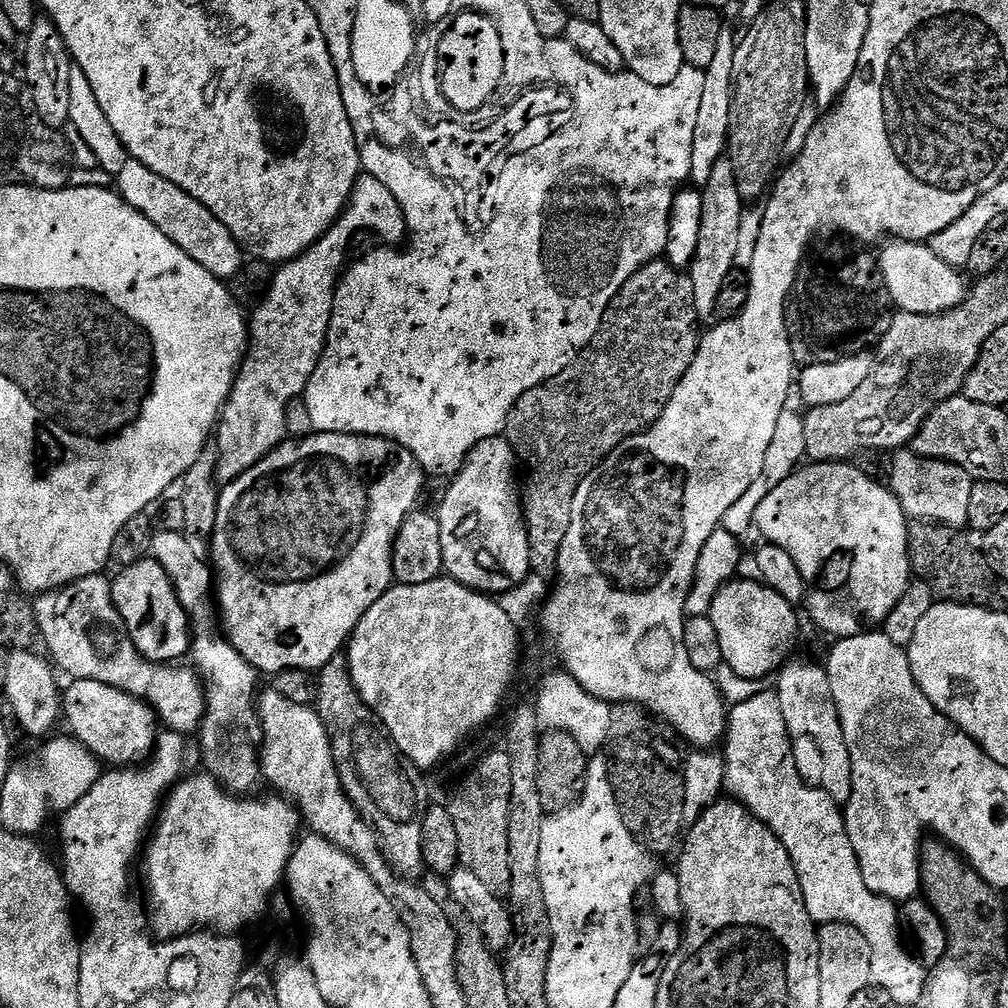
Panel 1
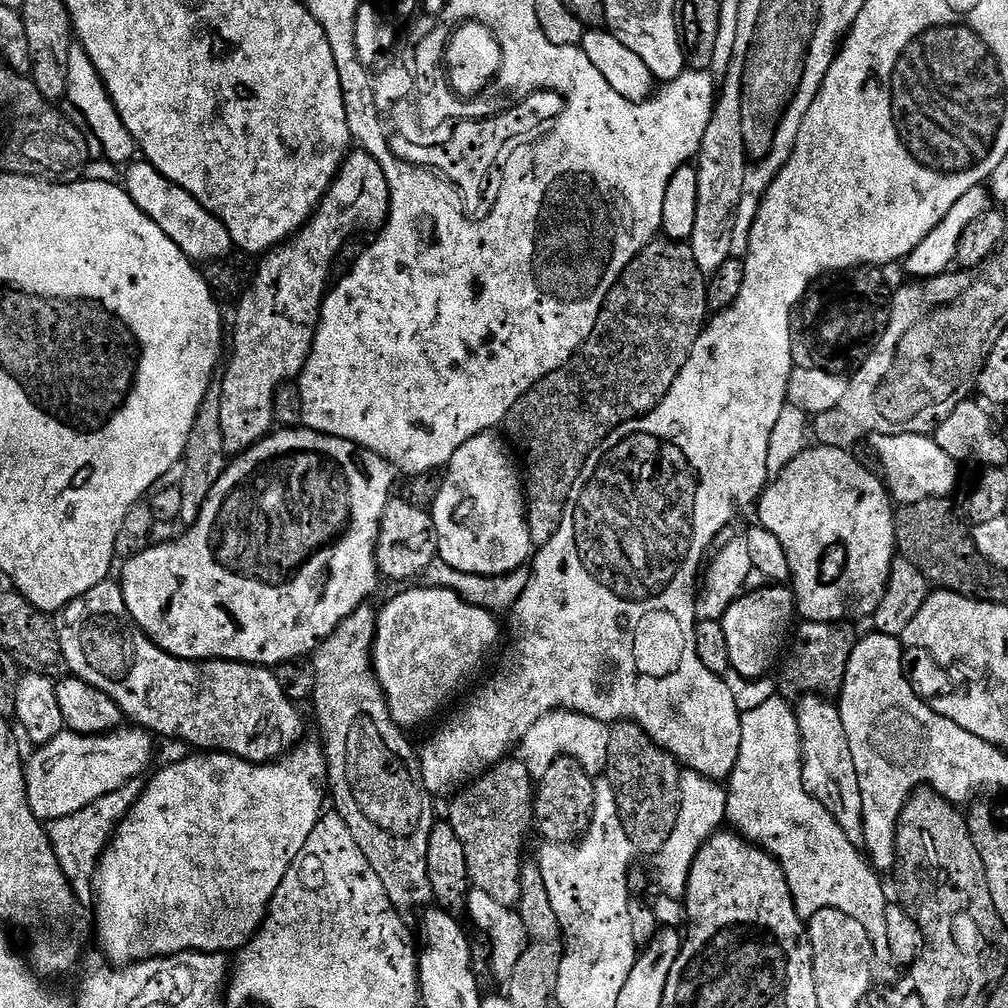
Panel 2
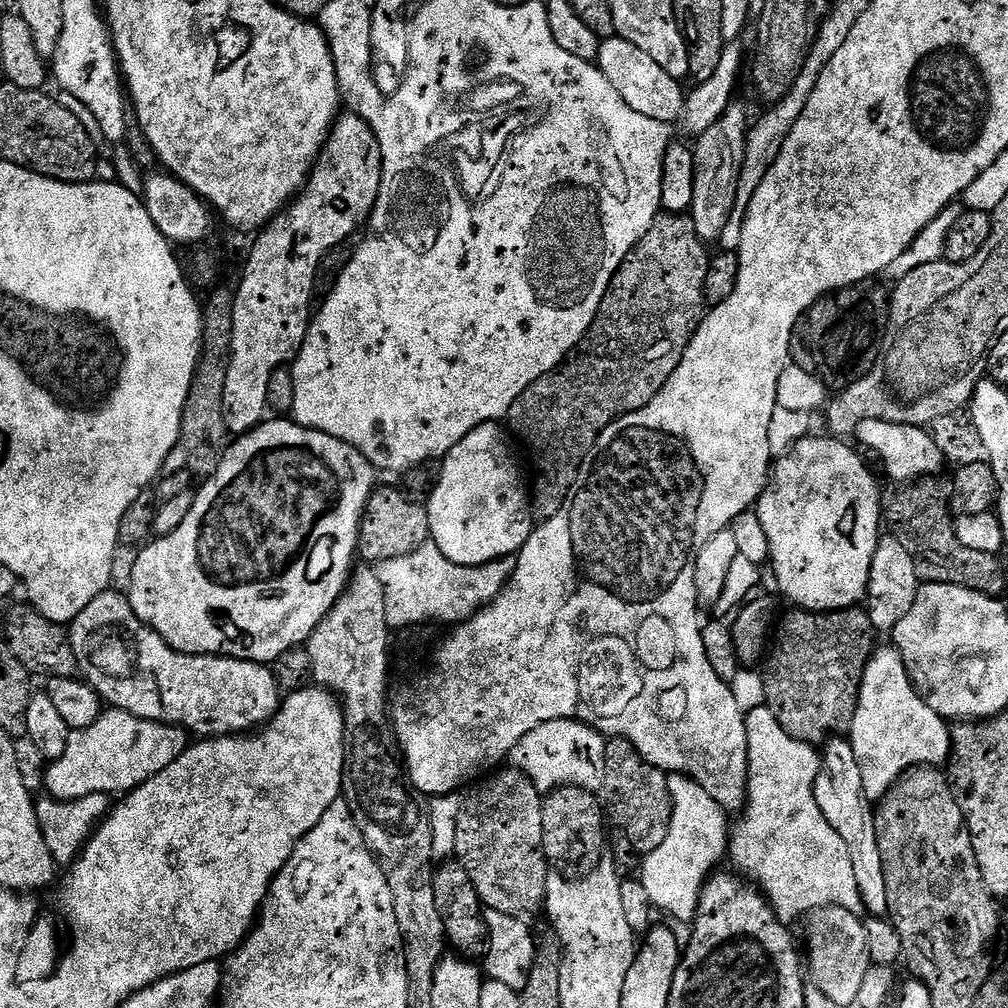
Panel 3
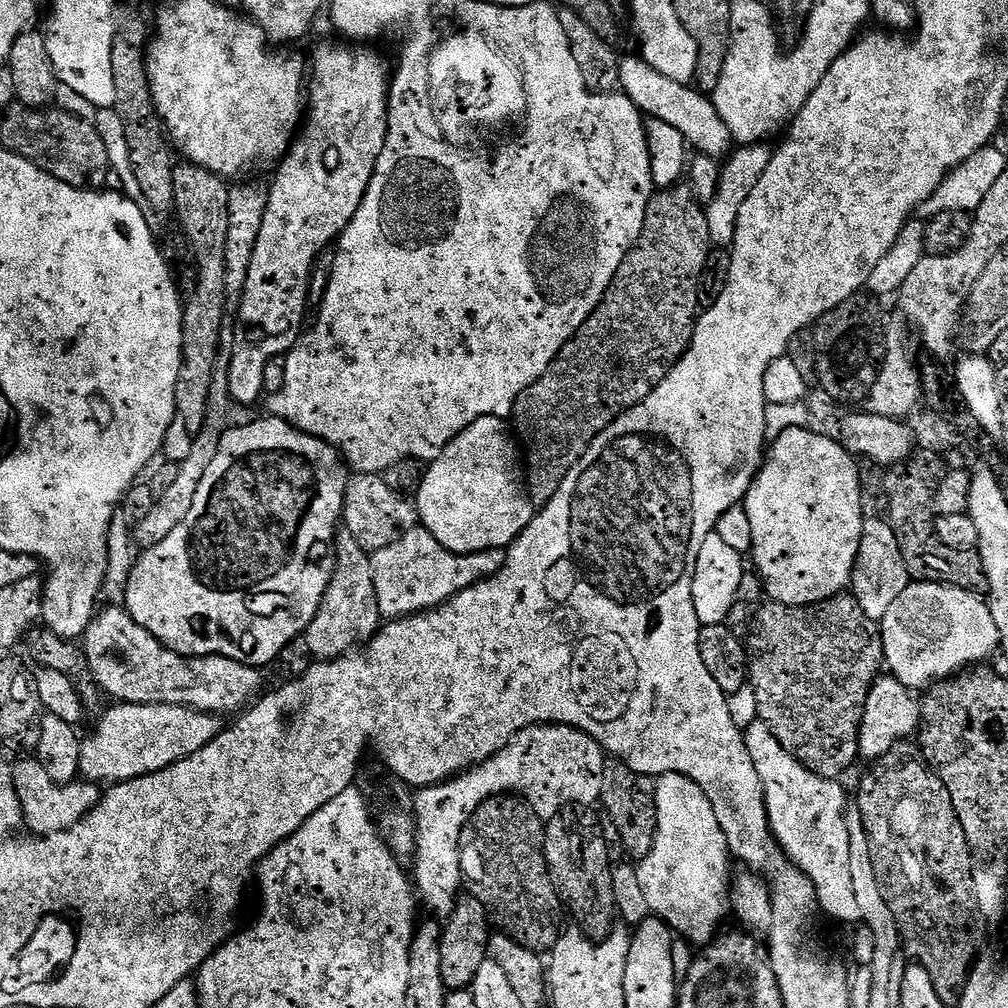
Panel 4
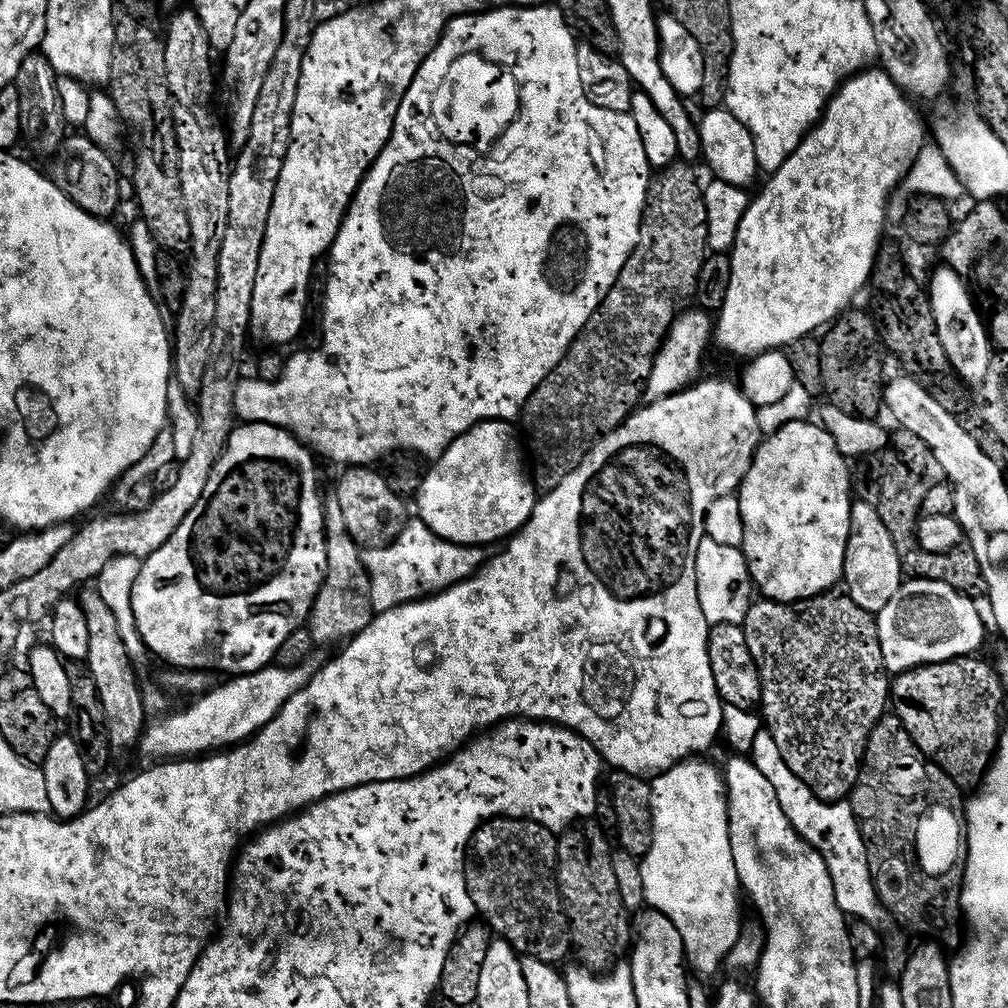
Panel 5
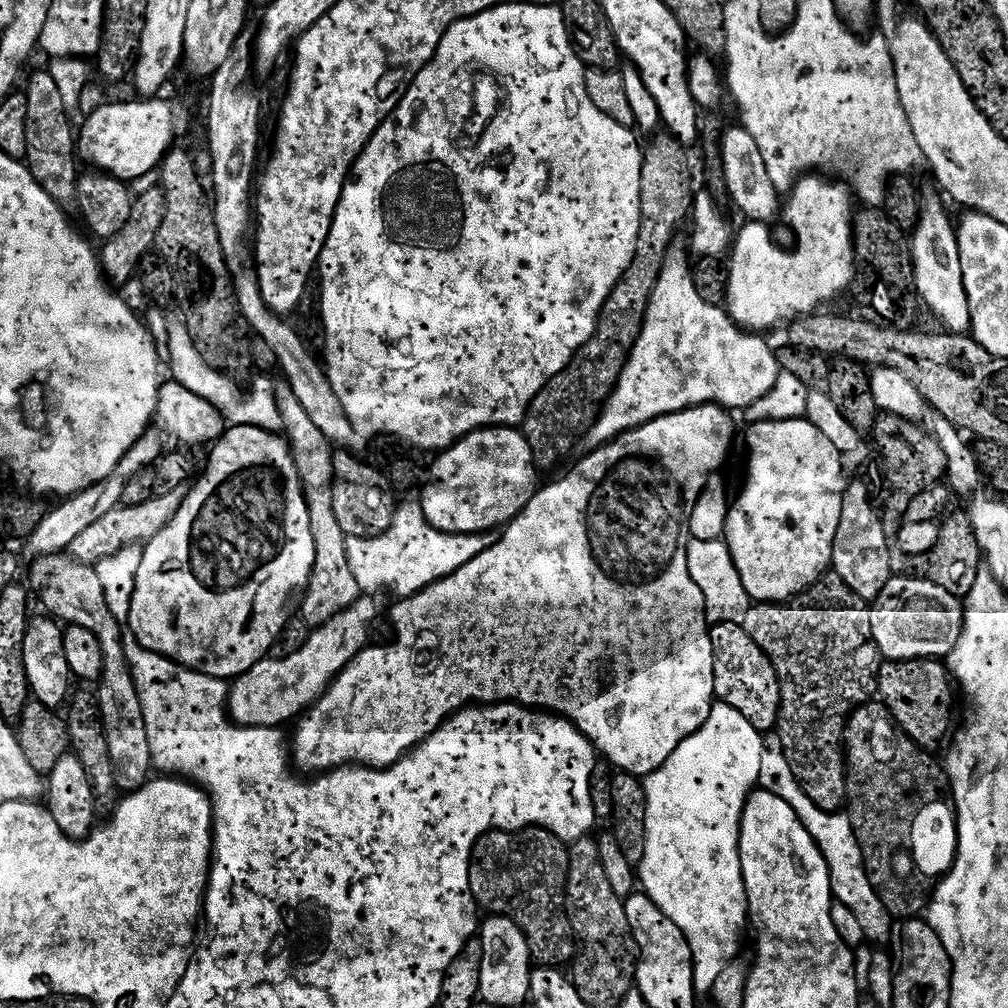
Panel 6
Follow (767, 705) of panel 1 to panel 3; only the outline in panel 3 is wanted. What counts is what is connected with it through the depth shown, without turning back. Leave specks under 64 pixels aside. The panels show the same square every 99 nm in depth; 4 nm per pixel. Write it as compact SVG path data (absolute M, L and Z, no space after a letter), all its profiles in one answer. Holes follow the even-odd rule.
M766 706L749 707L744 721L748 743L748 799L739 817L741 820L737 824L735 821L731 829L727 850L730 860L732 856L736 863L735 871L758 885L781 922L792 922L799 912L809 914L820 907L841 907L857 914L863 913L864 903L854 879L850 850L846 850L846 842L838 838L838 830L826 822L814 794L821 753L813 745L786 734L786 730L782 730L782 722L778 722Z

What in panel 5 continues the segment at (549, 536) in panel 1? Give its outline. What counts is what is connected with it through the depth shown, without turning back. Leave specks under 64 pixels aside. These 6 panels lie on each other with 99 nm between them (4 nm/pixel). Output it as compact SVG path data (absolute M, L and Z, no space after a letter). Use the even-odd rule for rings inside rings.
M677 162L669 168L659 169L653 175L648 186L640 241L634 254L630 254L626 266L622 266L622 274L618 274L614 286L606 294L596 313L586 322L576 340L568 347L567 354L558 362L556 369L530 394L524 404L522 421L524 420L526 448L531 459L533 456L544 467L537 472L535 469L534 472L537 493L553 492L582 463L601 436L619 428L636 411L654 370L656 355L681 311L680 303L693 299L698 274L710 255L710 249L704 201L705 185L700 184L692 168L695 167L691 163Z

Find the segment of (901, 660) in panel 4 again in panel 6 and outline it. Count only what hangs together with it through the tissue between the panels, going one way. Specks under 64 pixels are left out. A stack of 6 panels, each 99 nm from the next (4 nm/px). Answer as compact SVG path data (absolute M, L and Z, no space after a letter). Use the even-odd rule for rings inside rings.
M893 575L892 581L871 605L870 626L881 657L885 661L947 657L964 630L961 597L955 592L942 590L942 586L929 580L903 575Z

